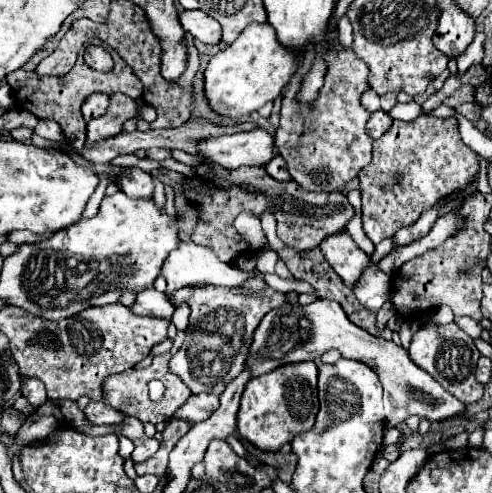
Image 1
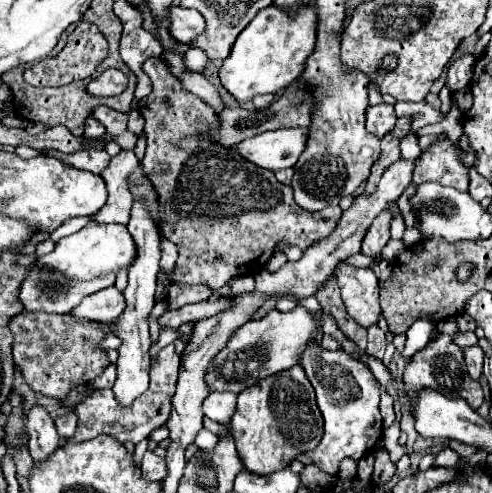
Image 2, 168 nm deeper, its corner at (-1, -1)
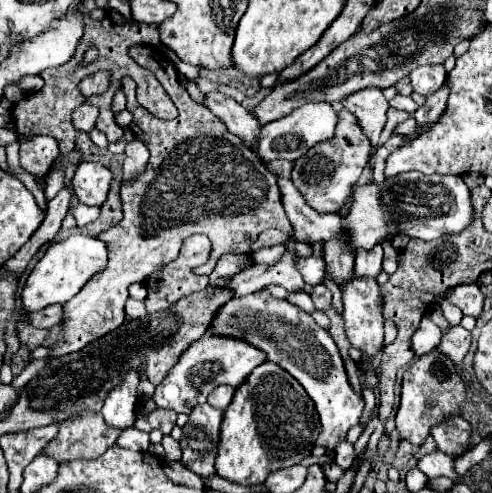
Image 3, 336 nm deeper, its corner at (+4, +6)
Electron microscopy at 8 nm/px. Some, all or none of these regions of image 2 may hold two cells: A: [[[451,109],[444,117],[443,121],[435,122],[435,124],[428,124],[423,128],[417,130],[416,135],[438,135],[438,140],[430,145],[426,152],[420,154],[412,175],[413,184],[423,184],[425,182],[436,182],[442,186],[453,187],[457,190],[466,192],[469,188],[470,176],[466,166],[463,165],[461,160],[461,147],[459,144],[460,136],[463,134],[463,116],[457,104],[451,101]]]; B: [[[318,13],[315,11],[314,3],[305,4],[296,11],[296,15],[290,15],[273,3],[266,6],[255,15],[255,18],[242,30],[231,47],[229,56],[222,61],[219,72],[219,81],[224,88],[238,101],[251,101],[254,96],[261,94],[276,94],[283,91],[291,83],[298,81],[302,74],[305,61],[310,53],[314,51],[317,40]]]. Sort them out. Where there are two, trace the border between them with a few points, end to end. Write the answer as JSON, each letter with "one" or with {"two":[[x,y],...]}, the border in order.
{"A":{"two":[[438,135],[443,132],[460,149]]},"B":"one"}

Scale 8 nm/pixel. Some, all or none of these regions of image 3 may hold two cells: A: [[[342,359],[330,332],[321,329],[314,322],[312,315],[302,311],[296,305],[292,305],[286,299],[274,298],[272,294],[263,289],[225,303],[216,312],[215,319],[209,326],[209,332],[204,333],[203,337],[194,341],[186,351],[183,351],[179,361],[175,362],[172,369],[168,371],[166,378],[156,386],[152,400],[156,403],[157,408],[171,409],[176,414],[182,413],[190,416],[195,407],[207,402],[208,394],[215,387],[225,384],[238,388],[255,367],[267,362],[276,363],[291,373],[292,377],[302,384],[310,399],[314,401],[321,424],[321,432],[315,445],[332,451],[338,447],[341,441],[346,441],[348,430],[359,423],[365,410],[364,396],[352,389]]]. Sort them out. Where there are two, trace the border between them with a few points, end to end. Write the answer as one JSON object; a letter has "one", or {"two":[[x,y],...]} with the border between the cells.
{"A":{"two":[[209,332],[223,333],[228,336],[248,340],[265,352],[267,361]]}}

